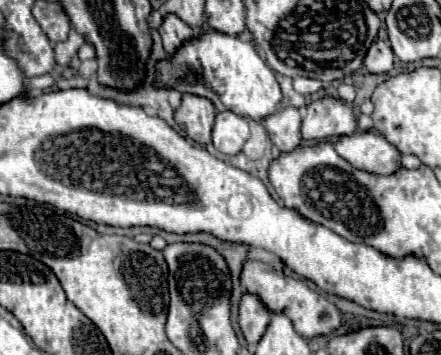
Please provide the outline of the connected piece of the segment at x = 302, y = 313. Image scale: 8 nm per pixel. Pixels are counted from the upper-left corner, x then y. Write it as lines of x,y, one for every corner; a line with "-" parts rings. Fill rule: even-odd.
254,259
248,261
248,265
244,265
244,269
240,273
240,283
246,287
248,293
256,295
270,311
288,315
294,323
294,329
306,339
316,337
316,335
326,335
326,333
330,333
332,329
336,329
340,325
340,311
336,309
336,305
332,305
320,293
312,291
300,279
278,275
272,269
272,265
264,263
264,261
254,261

